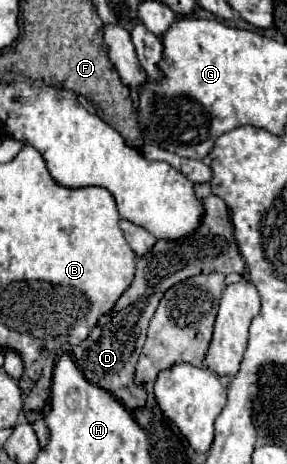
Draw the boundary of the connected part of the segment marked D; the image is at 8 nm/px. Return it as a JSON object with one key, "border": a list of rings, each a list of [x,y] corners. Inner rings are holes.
{"border":[[[208,195],[206,199],[202,199],[202,207],[204,207],[204,215],[200,219],[198,229],[192,235],[176,239],[176,241],[158,239],[156,245],[146,255],[136,257],[136,275],[134,275],[132,285],[122,293],[122,297],[112,307],[112,311],[108,311],[104,317],[100,317],[98,325],[90,331],[90,335],[84,343],[80,343],[76,347],[62,345],[48,357],[40,379],[32,387],[30,395],[24,399],[24,411],[42,411],[42,407],[50,399],[54,361],[56,361],[56,355],[62,351],[70,353],[76,359],[76,365],[80,367],[80,371],[84,373],[84,377],[90,383],[112,393],[126,409],[134,411],[138,407],[144,407],[146,389],[142,385],[136,385],[134,371],[136,371],[136,361],[138,361],[144,341],[146,341],[150,319],[154,317],[164,293],[172,285],[176,285],[188,277],[194,277],[194,275],[214,273],[214,271],[218,271],[222,275],[244,273],[244,259],[238,253],[238,245],[232,235],[230,215],[228,215],[224,201],[216,195]]]}

